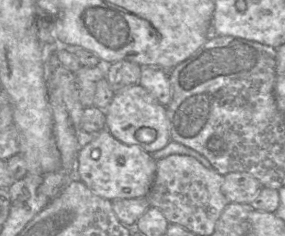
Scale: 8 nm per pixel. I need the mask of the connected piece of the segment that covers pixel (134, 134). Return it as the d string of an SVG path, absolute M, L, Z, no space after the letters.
M139 83L116 91L104 111L107 130L126 145L140 146L144 151L152 154L164 148L171 141L166 107Z

